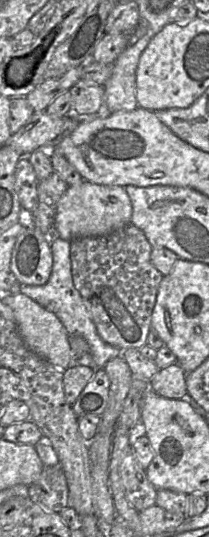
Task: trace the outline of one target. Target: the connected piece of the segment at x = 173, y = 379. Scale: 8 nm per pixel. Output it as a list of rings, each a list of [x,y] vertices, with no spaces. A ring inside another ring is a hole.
[[[178,364],[160,369],[149,381],[150,388],[162,397],[182,399],[187,393],[186,373]]]

